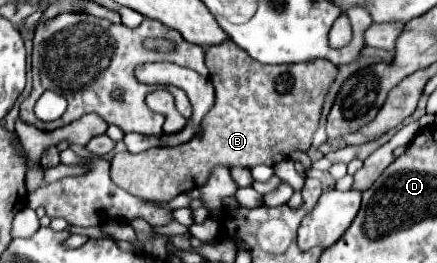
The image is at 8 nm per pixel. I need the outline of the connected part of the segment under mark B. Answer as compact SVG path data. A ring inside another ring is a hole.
M226 40L218 46L206 48L206 66L210 70L212 84L216 88L216 104L202 120L202 136L193 137L186 144L180 146L156 146L140 154L120 152L114 156L110 164L110 178L122 190L142 198L142 200L156 200L168 202L182 192L188 192L194 186L202 186L210 176L210 170L218 164L234 168L252 168L258 164L274 166L282 160L288 160L294 150L306 152L312 144L312 134L318 128L318 120L322 114L322 102L336 76L336 66L330 60L310 60L304 64L278 64L278 66L264 66L252 60L242 48L236 48L232 40ZM212 50L222 50L220 56L212 60Z

